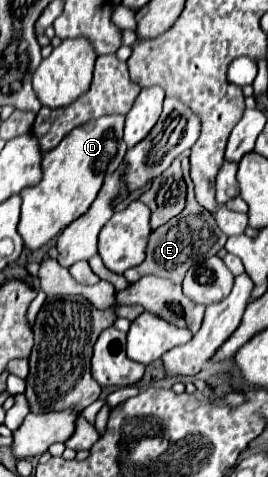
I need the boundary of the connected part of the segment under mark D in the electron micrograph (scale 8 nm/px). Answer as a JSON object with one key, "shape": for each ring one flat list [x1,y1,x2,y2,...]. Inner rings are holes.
{"shape":[[105,115,93,119,75,127,55,149,43,155,43,179,39,185,25,187,21,191,23,205,19,235,29,249,39,249,49,239,59,235,59,231,63,231,69,223,87,213,91,203,97,199,105,177,117,171,125,157,127,147,123,143,123,123,125,115]]}

